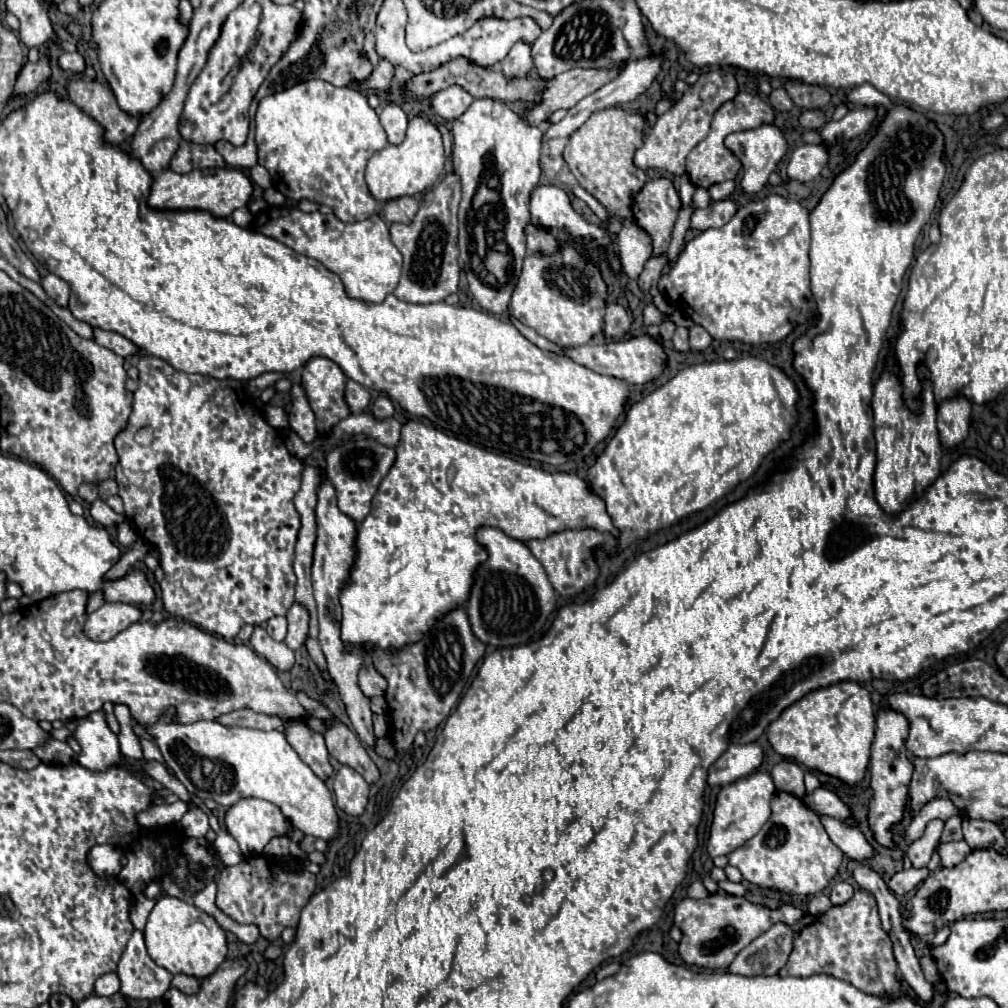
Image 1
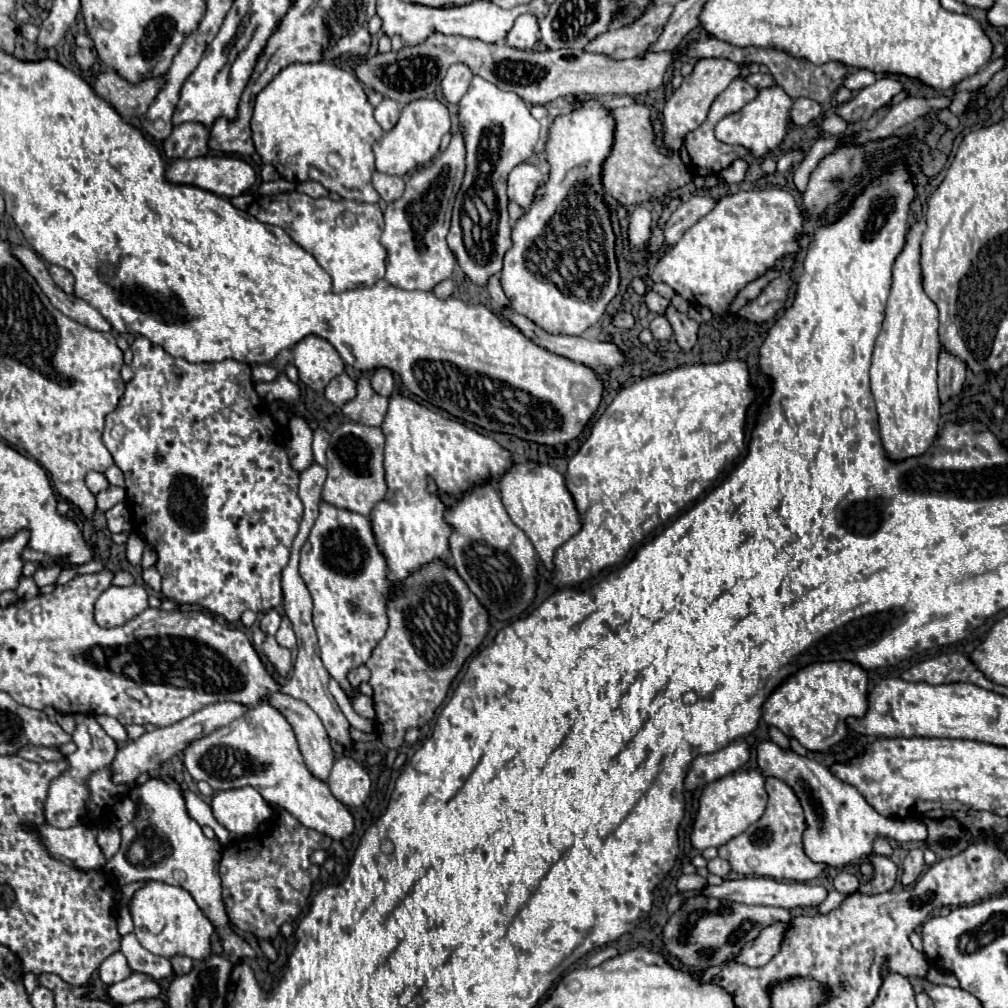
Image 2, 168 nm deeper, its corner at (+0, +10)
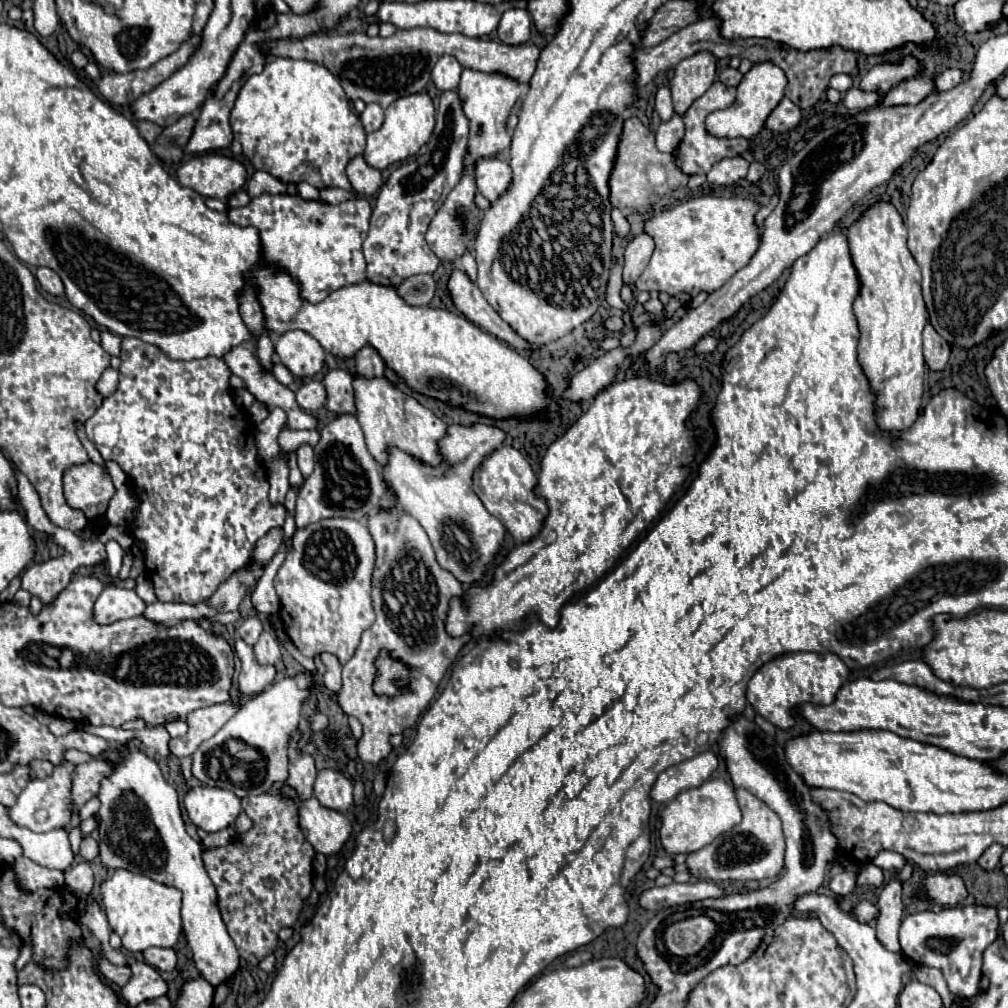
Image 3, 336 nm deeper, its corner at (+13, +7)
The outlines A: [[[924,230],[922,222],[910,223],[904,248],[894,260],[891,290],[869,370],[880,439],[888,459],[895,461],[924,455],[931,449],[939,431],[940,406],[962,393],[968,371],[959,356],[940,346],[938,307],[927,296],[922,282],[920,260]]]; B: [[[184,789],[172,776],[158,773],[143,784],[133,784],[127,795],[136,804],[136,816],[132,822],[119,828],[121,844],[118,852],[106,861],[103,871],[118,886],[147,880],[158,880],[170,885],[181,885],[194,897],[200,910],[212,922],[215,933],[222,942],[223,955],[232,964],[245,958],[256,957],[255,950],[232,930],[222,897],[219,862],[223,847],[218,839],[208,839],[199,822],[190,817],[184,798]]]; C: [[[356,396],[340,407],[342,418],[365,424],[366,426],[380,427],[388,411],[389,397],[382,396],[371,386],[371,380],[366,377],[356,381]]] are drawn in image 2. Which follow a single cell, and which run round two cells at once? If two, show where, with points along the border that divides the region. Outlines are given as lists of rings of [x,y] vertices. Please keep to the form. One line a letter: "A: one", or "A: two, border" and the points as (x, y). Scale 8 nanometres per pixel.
A: two, border (940, 348), (937, 353), (936, 385), (938, 399), (941, 403)
B: one
C: one

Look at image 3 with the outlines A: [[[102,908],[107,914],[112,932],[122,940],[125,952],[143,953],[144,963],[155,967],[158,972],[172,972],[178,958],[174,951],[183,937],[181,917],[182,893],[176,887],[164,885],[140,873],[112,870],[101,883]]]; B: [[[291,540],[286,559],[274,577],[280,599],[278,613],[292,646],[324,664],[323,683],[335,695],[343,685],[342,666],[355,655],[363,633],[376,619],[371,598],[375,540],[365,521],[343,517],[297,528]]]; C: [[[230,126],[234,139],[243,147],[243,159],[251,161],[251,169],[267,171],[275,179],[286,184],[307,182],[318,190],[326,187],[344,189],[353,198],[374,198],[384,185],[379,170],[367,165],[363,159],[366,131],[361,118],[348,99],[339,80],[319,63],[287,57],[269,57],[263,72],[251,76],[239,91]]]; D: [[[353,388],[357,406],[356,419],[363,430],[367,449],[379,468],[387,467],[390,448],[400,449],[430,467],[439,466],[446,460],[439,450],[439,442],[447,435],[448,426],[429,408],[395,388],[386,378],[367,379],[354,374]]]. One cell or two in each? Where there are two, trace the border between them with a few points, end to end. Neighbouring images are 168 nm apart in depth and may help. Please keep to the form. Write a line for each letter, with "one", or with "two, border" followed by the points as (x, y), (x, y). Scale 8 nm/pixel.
A: two, border (173, 948), (149, 946), (141, 952)
B: two, border (318, 659), (323, 652), (329, 652), (342, 665)
C: two, border (361, 156), (353, 158), (346, 165), (345, 169), (346, 177), (358, 195)
D: one

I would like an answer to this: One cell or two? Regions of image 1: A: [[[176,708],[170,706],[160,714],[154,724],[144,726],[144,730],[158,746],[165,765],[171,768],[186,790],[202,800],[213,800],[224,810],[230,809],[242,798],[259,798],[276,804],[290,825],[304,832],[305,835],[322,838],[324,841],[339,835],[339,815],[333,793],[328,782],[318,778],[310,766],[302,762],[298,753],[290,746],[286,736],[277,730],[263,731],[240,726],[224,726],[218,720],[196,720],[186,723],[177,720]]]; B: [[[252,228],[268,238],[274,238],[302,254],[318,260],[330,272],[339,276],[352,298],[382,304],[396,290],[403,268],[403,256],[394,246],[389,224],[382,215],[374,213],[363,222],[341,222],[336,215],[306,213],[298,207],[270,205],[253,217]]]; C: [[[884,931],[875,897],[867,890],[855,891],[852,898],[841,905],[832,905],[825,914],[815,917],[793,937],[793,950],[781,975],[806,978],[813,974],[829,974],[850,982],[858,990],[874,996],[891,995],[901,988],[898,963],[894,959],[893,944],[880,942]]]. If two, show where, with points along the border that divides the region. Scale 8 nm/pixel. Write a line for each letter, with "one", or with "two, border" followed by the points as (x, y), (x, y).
A: one
B: one
C: one

